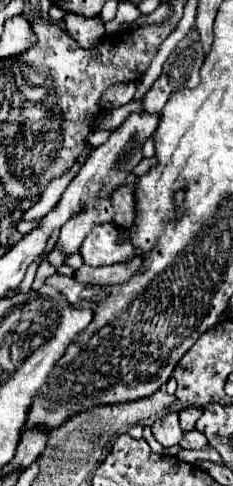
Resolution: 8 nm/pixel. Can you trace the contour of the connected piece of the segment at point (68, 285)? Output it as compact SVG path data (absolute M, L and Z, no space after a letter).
M52 275L52 277L48 277L46 281L44 281L44 285L50 285L50 287L54 287L60 295L64 295L66 297L66 301L68 303L72 303L72 305L76 305L78 301L80 301L80 293L84 291L84 289L90 289L90 285L82 285L82 283L78 283L78 281L74 281L72 277L64 277L64 275Z

